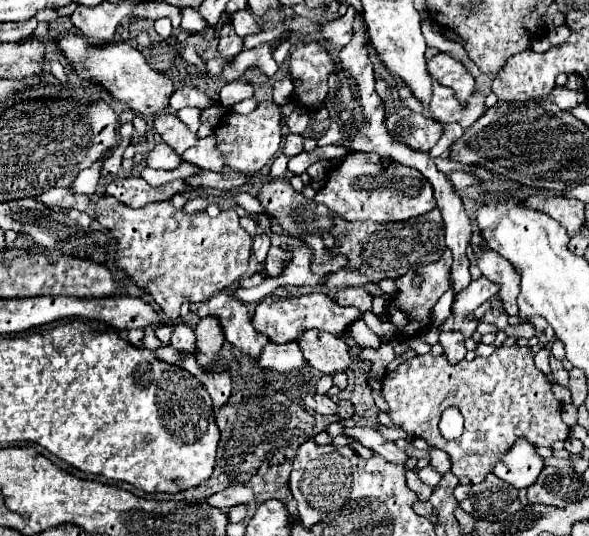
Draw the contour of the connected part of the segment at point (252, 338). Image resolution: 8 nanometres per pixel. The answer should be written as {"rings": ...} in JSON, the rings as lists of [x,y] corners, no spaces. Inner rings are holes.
{"rings":[[[217,293],[209,301],[203,301],[197,309],[199,317],[215,317],[223,329],[225,341],[235,345],[241,353],[247,353],[253,363],[259,367],[259,355],[265,343],[269,341],[261,333],[257,333],[247,315],[247,307],[231,297],[229,293]]]}

